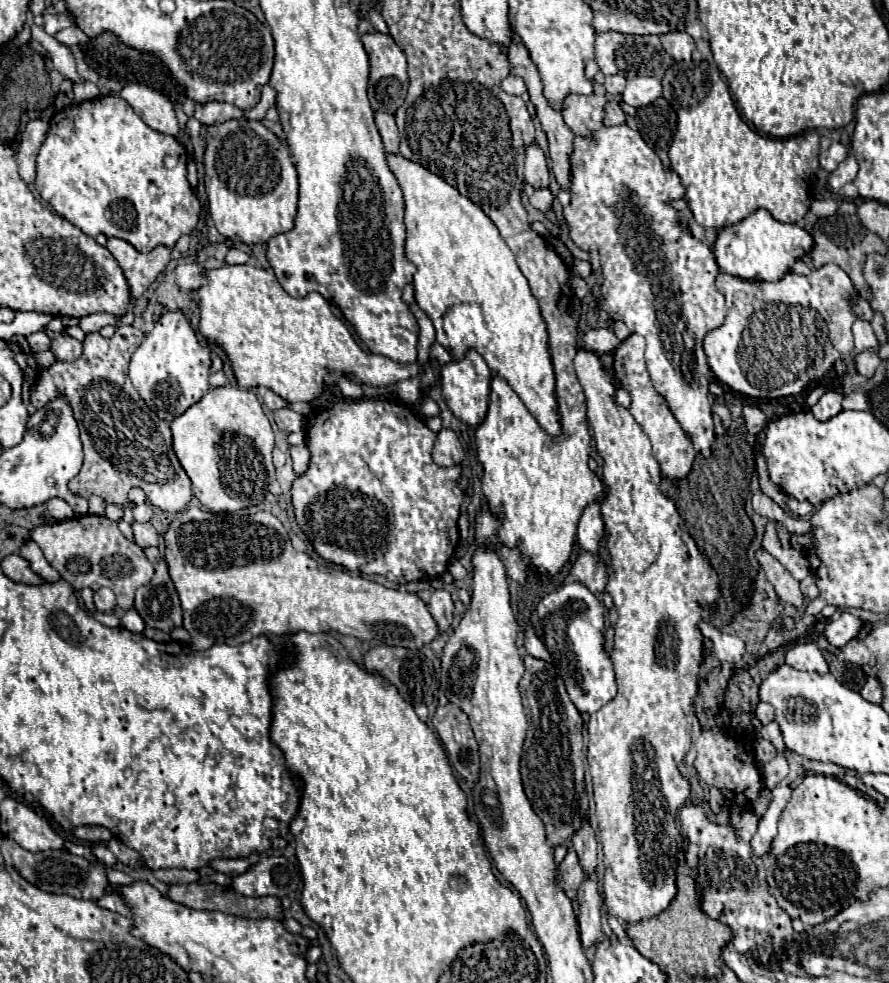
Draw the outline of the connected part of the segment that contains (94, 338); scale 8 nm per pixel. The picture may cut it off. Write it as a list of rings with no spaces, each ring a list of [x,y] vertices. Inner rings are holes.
[[[120,324],[112,338],[104,338],[98,332],[86,334],[82,346],[84,352],[74,362],[54,362],[50,368],[38,372],[38,382],[30,390],[30,402],[34,408],[44,408],[48,402],[52,402],[58,396],[64,396],[66,402],[72,408],[72,416],[78,422],[80,438],[84,446],[84,464],[74,480],[70,480],[68,488],[72,494],[88,498],[92,494],[100,496],[106,504],[116,504],[124,508],[128,504],[128,492],[132,488],[142,488],[148,496],[148,500],[166,512],[180,512],[188,506],[192,500],[192,488],[190,478],[182,470],[174,450],[172,450],[172,434],[168,422],[158,418],[146,402],[140,398],[138,390],[132,386],[128,378],[128,362],[134,350],[142,344],[144,332],[134,326]]]

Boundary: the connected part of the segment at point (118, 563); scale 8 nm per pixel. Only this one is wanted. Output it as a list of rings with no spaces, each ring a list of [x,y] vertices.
[[[74,516],[64,522],[40,524],[30,532],[30,538],[42,548],[48,564],[60,572],[76,590],[92,588],[94,592],[102,586],[116,594],[118,606],[126,612],[134,604],[134,594],[140,586],[148,584],[154,574],[154,564],[148,562],[144,550],[130,542],[106,516]]]

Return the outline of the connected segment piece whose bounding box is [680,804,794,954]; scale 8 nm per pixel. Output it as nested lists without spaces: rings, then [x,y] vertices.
[[[684,804],[680,808],[680,832],[686,838],[686,864],[688,864],[690,876],[698,886],[700,908],[712,920],[718,920],[732,930],[732,946],[740,954],[746,954],[752,946],[760,946],[760,950],[764,950],[768,942],[772,942],[772,946],[780,946],[780,942],[788,942],[788,938],[794,938],[790,916],[778,906],[776,898],[768,890],[762,858],[754,854],[750,842],[740,842],[740,838],[736,836],[736,828],[732,824],[722,826],[722,824],[710,822],[702,806]]]

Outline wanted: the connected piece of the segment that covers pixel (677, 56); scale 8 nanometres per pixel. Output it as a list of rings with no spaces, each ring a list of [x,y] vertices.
[[[672,32],[672,34],[662,34],[660,42],[664,50],[670,54],[675,61],[692,62],[692,52],[694,52],[694,40],[686,32]]]

